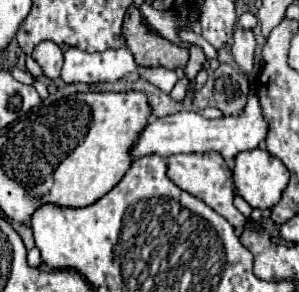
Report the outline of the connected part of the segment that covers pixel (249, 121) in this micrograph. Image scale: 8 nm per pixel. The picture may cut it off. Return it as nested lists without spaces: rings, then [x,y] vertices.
[[[249,92],[249,100],[245,106],[245,112],[241,116],[223,116],[219,120],[207,120],[197,112],[177,112],[171,116],[163,116],[157,118],[153,122],[149,122],[143,132],[137,136],[137,140],[133,142],[129,154],[131,158],[141,158],[141,156],[149,156],[149,154],[159,154],[163,158],[171,156],[171,154],[193,154],[193,152],[219,152],[225,160],[237,156],[239,152],[245,150],[253,150],[259,146],[259,142],[265,140],[265,132],[267,132],[267,124],[265,118],[261,116],[261,108],[259,108],[259,100],[255,92]]]

